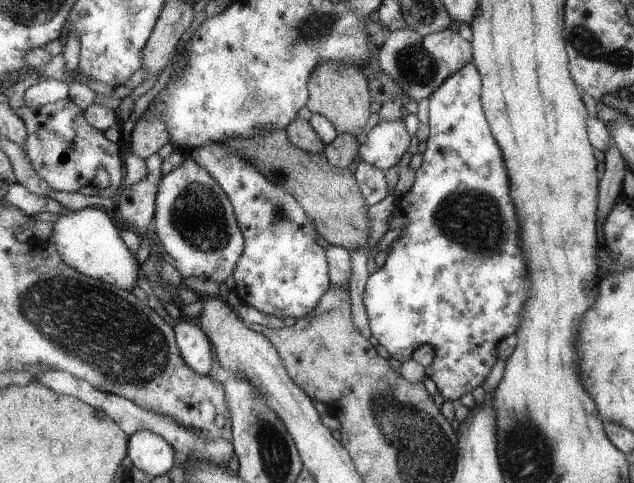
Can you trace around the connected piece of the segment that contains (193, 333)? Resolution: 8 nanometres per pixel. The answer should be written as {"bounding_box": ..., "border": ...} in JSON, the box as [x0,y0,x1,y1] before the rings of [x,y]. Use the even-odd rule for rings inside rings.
{"bounding_box":[174,319,215,376],"border":[[[184,319],[174,328],[184,362],[198,374],[204,376],[212,370],[215,355],[212,354],[211,341],[196,321]]]}

